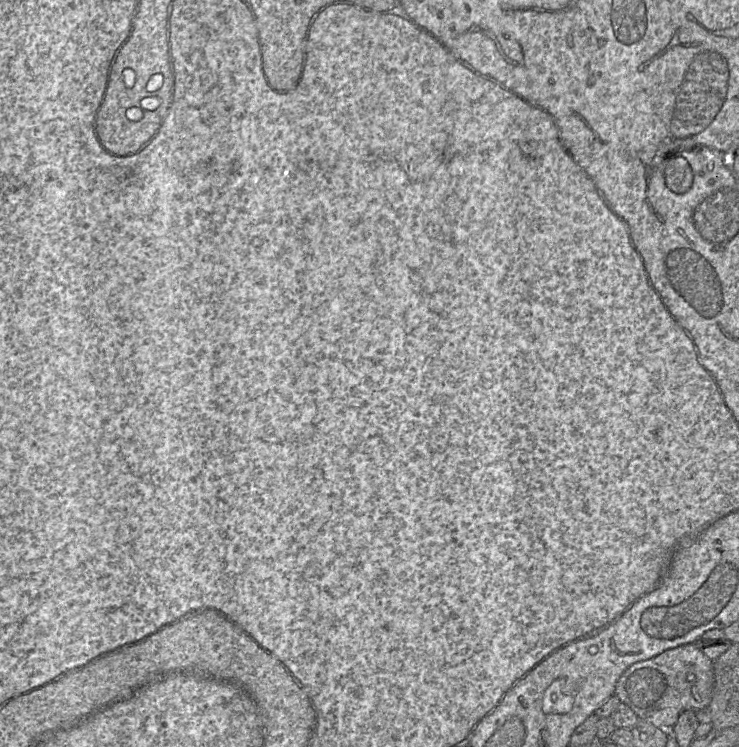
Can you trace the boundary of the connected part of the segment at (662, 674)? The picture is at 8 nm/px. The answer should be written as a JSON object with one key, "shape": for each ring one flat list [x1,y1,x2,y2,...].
{"shape":[[697,643,671,648,628,667,617,681,614,695,641,720,670,731,683,711,697,712,709,706,714,688,713,663]]}

